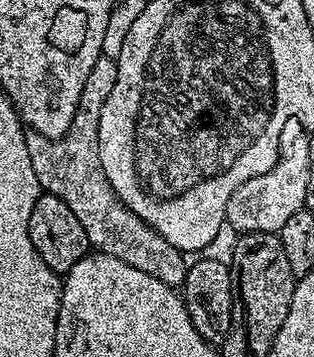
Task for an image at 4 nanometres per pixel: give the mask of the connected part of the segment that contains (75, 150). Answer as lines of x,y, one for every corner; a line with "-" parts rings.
101,56
96,66
92,66
92,74
88,74
84,88
80,90
80,100
72,118
72,126
68,126
68,130
59,140
49,140
39,132
27,131
28,158
32,158
32,170
36,170
36,178
43,193
60,198
60,202
64,202
64,206
68,206
68,210
76,214
80,226
84,226
84,234
88,234
91,249
112,258
120,258
120,262
128,262
128,266
136,266
136,270
144,270
144,274
152,274
169,288
178,290
186,281
187,257
154,228
149,228
136,213
122,205
100,166
100,110
104,102
108,102
112,86
116,86
117,69
117,60

